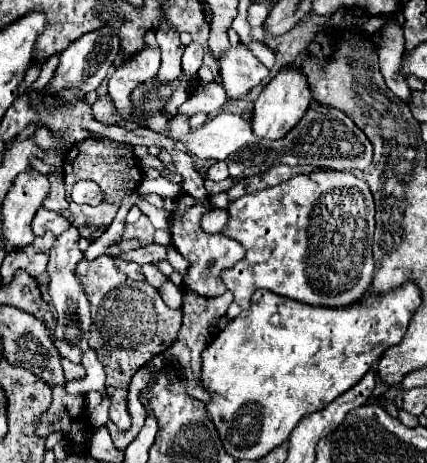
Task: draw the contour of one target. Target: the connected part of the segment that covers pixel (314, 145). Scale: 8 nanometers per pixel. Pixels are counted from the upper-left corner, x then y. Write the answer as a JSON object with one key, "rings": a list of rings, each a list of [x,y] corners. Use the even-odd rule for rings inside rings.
{"rings":[[[312,103],[312,107],[306,111],[306,115],[300,119],[300,123],[288,131],[282,139],[268,141],[256,137],[252,131],[250,119],[244,119],[242,115],[232,113],[232,117],[226,117],[226,129],[224,135],[192,135],[188,129],[188,119],[176,115],[168,123],[170,137],[174,141],[182,141],[190,153],[194,153],[198,159],[208,161],[224,161],[232,177],[238,177],[244,173],[244,169],[260,167],[260,165],[294,165],[294,167],[328,167],[328,169],[354,169],[364,171],[372,163],[374,147],[370,139],[356,127],[356,123],[340,109],[324,107],[320,103]]]}

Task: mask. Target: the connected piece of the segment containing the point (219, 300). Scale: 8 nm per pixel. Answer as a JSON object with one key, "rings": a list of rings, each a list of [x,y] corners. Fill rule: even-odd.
{"rings":[[[184,291],[182,327],[178,331],[178,339],[172,343],[172,347],[168,347],[168,353],[172,353],[174,365],[178,365],[180,375],[184,379],[188,379],[188,395],[196,397],[196,399],[200,399],[204,403],[212,401],[212,395],[202,385],[202,379],[200,379],[200,355],[206,349],[206,345],[212,341],[212,331],[210,331],[212,329],[212,321],[220,319],[226,313],[226,309],[228,309],[230,303],[232,303],[232,293],[230,291],[226,291],[224,295],[214,297],[214,299],[206,299],[206,297],[200,297],[196,293],[192,293],[192,291]]]}

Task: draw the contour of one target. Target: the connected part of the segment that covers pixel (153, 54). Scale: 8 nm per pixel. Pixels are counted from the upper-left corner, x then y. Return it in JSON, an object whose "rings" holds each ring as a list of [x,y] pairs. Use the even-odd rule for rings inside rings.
{"rings":[[[148,45],[142,51],[138,51],[138,55],[124,59],[116,67],[116,73],[108,81],[108,95],[114,99],[114,105],[124,119],[132,117],[130,93],[140,83],[152,79],[158,73],[158,67],[160,67],[160,49]]]}

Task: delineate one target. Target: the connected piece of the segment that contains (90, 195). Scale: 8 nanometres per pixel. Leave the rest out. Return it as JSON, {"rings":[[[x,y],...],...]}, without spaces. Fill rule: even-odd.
{"rings":[[[76,181],[72,187],[72,201],[74,203],[86,203],[86,205],[98,205],[102,201],[102,191],[94,181]]]}

